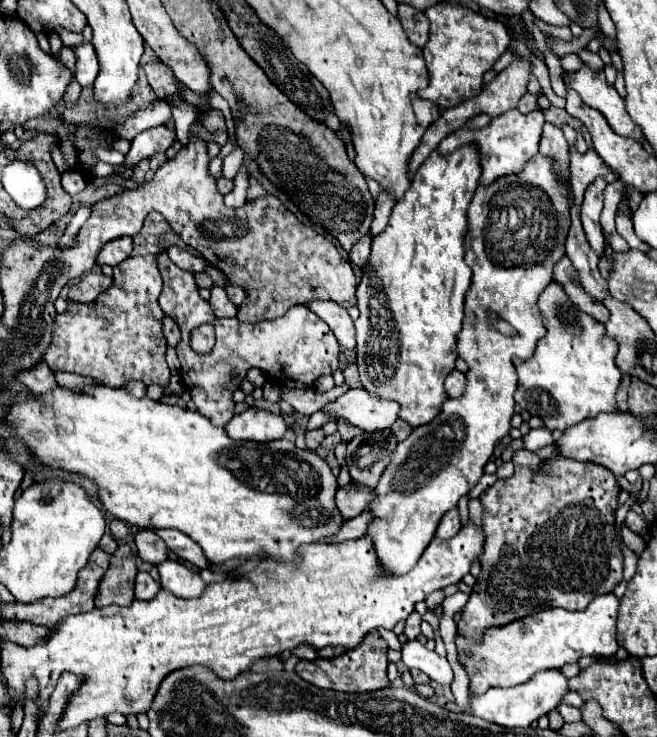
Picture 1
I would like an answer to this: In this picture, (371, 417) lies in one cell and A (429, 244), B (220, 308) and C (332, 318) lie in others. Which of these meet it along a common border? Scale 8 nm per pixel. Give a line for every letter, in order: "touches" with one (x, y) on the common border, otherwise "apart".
A: touches (383, 398)
B: apart
C: apart

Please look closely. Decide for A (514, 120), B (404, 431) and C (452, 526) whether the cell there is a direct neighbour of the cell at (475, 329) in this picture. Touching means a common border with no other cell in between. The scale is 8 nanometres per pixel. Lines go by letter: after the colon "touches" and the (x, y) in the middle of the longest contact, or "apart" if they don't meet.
A: touches (509, 174)
B: touches (407, 436)
C: touches (440, 520)

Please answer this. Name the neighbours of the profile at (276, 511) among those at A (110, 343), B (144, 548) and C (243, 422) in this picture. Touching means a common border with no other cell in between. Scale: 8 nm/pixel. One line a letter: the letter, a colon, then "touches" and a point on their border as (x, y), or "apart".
A: touches (108, 385)
B: touches (145, 528)
C: touches (249, 440)

